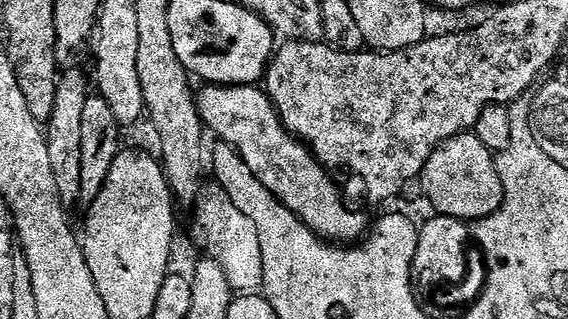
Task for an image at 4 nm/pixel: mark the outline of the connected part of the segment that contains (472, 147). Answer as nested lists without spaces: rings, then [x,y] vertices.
[[[473,131],[458,133],[444,142],[428,159],[420,178],[420,189],[426,192],[435,214],[455,217],[467,223],[481,221],[502,206],[504,187],[498,174],[495,154],[480,143]]]

